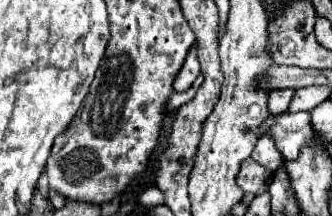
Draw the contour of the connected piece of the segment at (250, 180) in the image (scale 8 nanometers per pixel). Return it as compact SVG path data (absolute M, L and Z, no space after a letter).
M247 158L241 164L239 176L237 176L237 184L243 188L243 192L249 194L259 194L265 190L265 182L271 176L271 172L267 168L263 168L261 164L257 164L255 160Z

